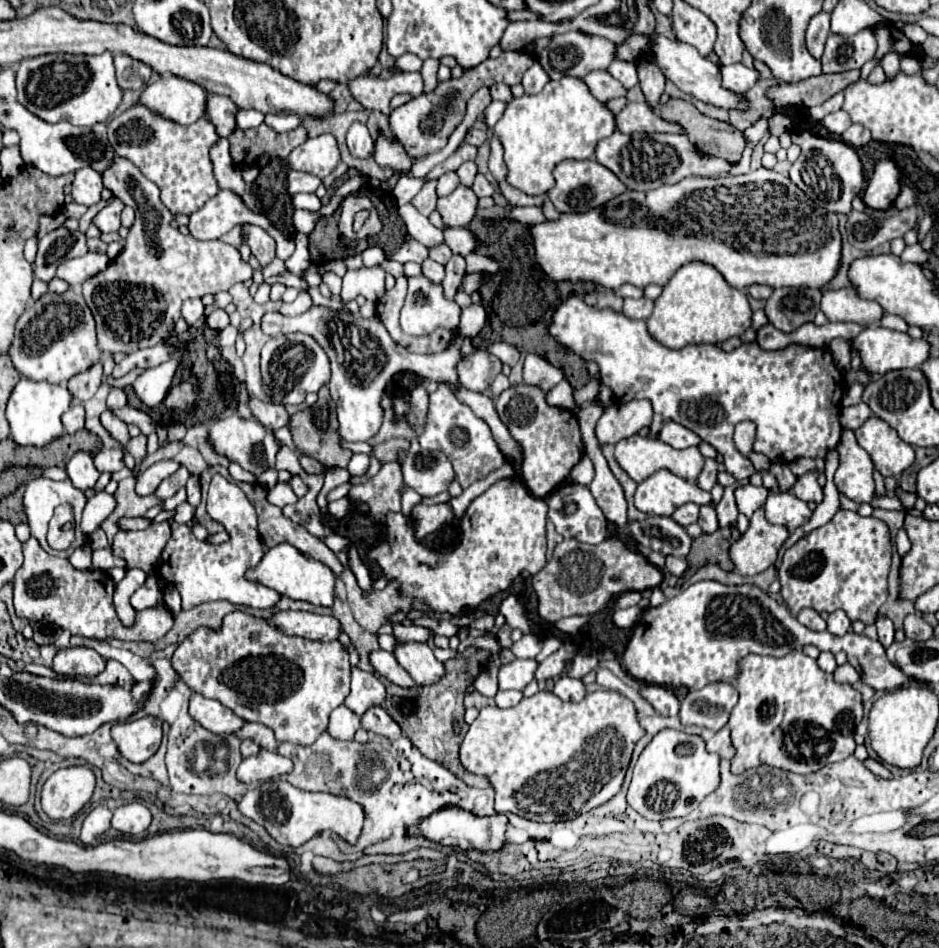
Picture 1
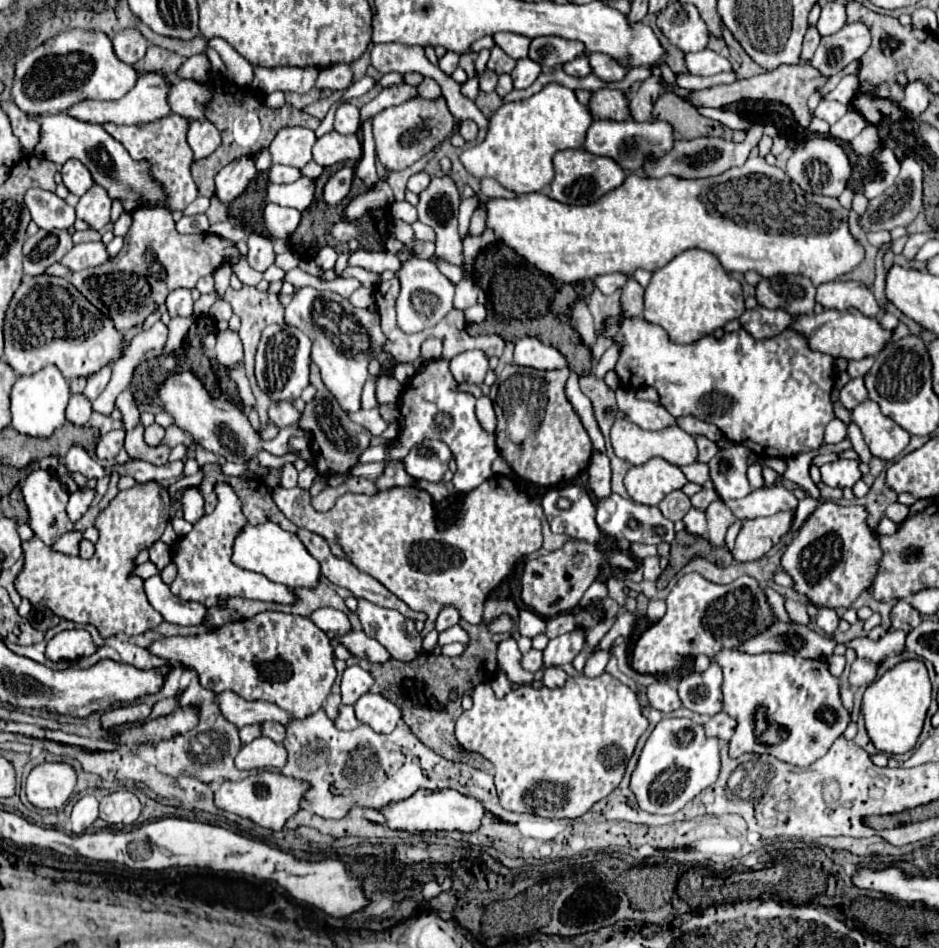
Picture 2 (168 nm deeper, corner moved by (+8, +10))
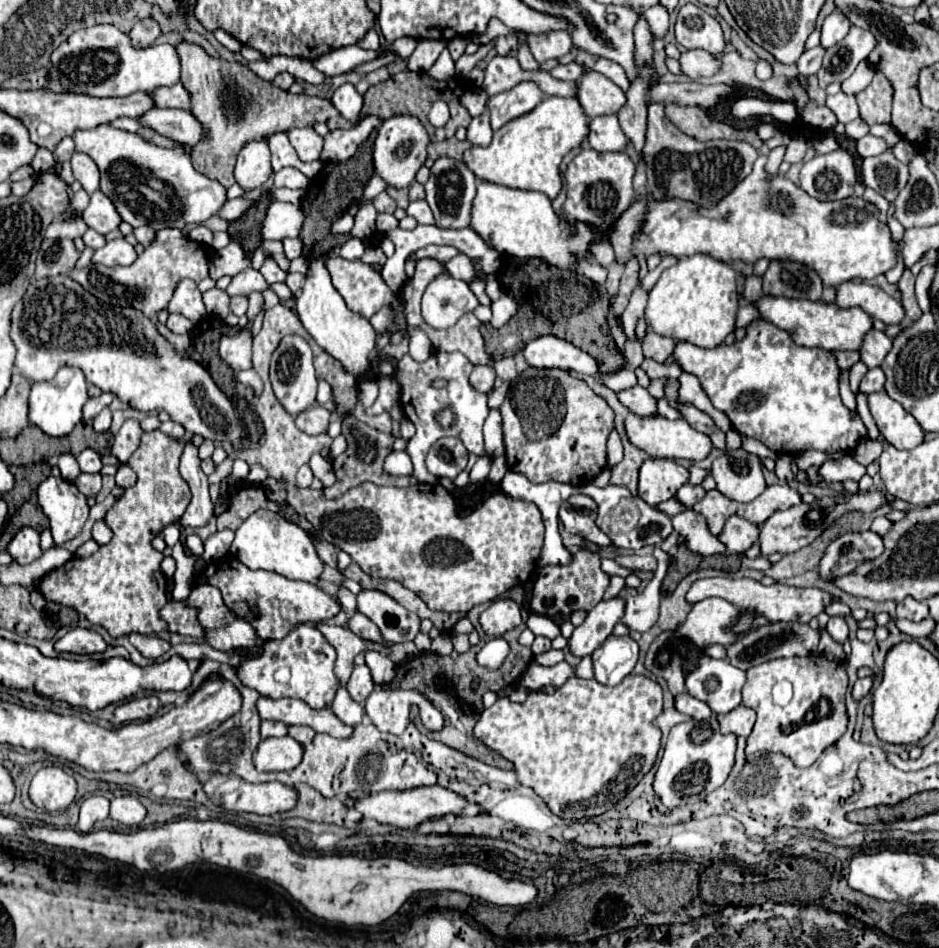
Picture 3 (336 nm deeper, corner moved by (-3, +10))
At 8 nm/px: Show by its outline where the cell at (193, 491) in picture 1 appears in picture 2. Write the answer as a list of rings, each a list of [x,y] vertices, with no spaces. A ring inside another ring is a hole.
[[[186,487],[182,491],[182,499],[180,499],[180,507],[184,513],[184,519],[190,523],[196,523],[204,513],[202,513],[202,495],[198,493],[196,487]]]

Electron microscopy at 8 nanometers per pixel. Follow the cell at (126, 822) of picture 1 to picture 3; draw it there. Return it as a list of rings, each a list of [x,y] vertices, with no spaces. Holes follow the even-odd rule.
[[[123,795],[111,801],[111,819],[123,825],[139,825],[145,819],[145,807],[133,795]]]

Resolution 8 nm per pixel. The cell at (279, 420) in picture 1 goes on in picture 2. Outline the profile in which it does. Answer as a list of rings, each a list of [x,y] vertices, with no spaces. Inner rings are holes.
[[[274,401],[268,407],[268,417],[276,427],[282,429],[282,427],[294,425],[300,419],[300,411],[296,411],[290,401]]]

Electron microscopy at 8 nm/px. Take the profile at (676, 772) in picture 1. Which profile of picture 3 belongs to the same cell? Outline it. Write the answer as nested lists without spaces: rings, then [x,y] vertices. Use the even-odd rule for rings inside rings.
[[[717,719],[713,721],[685,721],[671,729],[661,763],[655,773],[655,791],[667,807],[681,807],[701,801],[707,793],[721,787],[735,763],[737,737],[723,735]]]

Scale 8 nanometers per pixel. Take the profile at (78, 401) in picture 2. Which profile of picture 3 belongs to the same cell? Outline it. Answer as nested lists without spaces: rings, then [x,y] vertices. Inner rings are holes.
[[[105,407],[105,409],[93,419],[93,429],[95,429],[97,433],[103,433],[103,431],[109,431],[109,427],[111,427],[111,409]]]

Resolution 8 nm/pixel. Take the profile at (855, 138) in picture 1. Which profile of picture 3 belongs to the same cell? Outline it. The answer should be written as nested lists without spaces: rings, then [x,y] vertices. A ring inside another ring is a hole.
[[[853,119],[851,123],[845,125],[845,133],[851,137],[851,139],[861,139],[869,133],[869,125],[863,121],[863,119]]]

